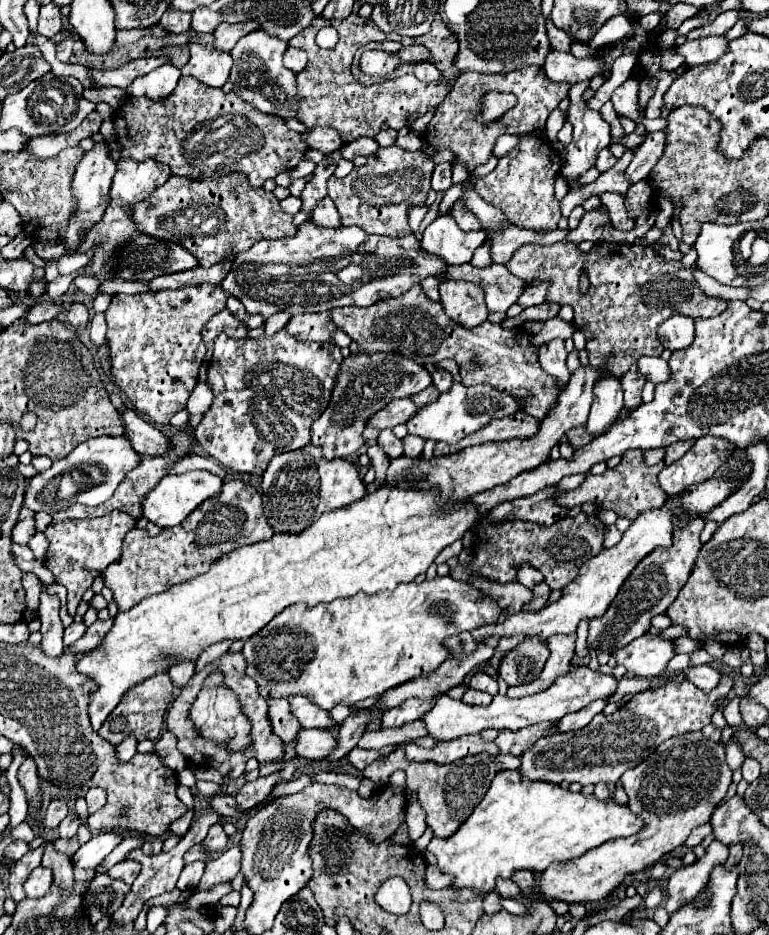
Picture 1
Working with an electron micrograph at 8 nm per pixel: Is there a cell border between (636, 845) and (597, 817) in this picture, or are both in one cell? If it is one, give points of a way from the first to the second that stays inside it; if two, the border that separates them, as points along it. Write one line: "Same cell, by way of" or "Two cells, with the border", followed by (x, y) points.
Two cells, with the border (583, 856), (588, 851), (597, 849), (608, 841), (631, 837), (642, 830), (643, 821), (637, 815), (634, 815), (627, 805)

